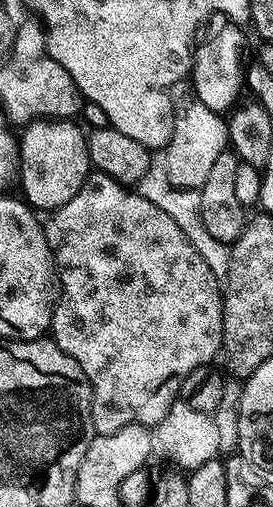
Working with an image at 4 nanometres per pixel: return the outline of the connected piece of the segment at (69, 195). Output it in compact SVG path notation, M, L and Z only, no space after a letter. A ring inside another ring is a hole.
M72 119L30 121L18 137L18 185L24 188L23 200L33 210L51 211L70 203L88 178L88 138Z

